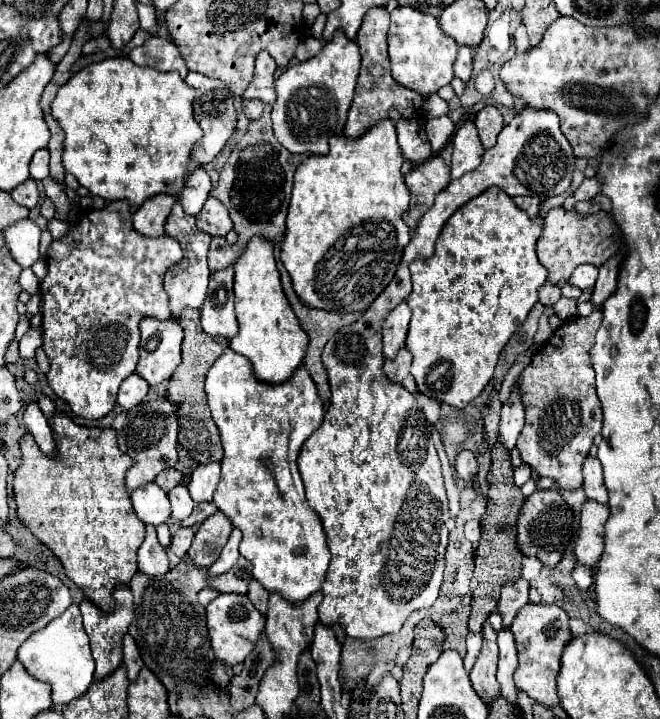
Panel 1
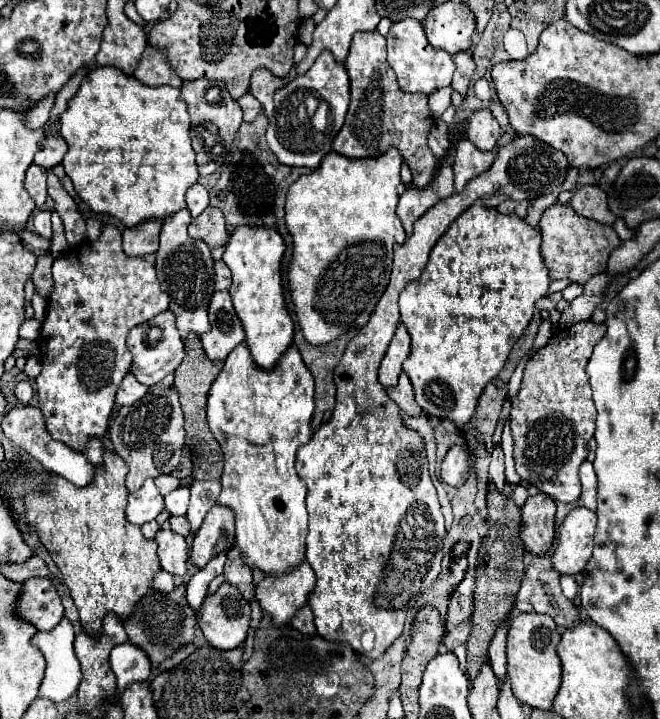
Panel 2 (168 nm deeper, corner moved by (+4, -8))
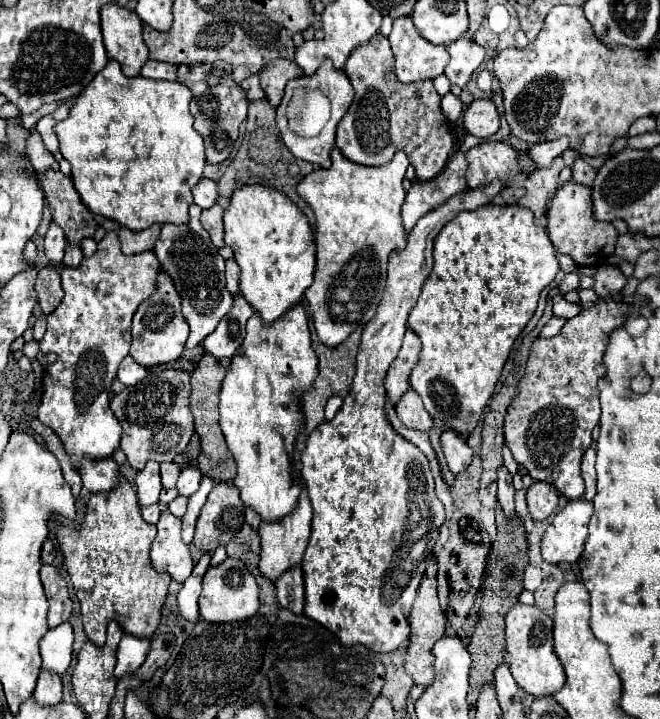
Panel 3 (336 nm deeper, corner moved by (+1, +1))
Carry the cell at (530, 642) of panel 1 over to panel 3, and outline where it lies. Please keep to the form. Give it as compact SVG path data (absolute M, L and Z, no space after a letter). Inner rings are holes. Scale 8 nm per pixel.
M515 604L505 616L505 662L511 668L515 682L535 698L553 696L565 684L565 670L557 654L553 652L553 620L537 606Z

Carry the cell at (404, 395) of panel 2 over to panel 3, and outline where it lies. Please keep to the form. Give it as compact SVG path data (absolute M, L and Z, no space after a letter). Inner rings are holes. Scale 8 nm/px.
M409 388L401 398L399 404L395 404L395 410L401 418L401 422L409 428L417 428L417 430L429 430L433 424L433 418L429 416L429 412L423 408L423 402L419 400L419 394Z

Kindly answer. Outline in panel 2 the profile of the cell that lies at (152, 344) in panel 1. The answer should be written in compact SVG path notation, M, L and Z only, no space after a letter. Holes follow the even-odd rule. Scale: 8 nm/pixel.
M170 309L164 313L158 313L156 317L152 317L152 321L136 325L128 333L126 345L132 353L132 369L130 371L136 375L136 379L140 383L144 383L148 387L158 385L168 373L174 373L176 367L184 359L184 341L176 329L176 317Z

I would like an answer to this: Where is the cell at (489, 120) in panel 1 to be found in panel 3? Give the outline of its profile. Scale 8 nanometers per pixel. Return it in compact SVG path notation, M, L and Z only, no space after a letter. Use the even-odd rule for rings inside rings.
M487 98L473 100L463 116L463 126L469 134L477 138L489 138L499 130L499 112L495 104Z

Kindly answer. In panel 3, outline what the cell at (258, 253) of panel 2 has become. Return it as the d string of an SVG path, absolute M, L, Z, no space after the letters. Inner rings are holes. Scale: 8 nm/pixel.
M241 188L229 202L225 210L225 244L233 250L235 260L241 268L239 276L239 292L251 304L251 308L261 316L263 324L273 324L287 310L297 306L303 300L305 290L311 286L313 270L315 270L315 250L313 250L313 234L303 212L291 202L285 200L283 194L271 192L271 188Z

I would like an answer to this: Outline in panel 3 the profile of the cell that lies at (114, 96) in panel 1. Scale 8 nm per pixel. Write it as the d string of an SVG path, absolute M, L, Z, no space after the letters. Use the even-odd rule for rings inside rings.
M109 60L103 72L75 98L69 116L55 126L63 158L71 164L73 184L83 204L101 216L117 220L131 230L143 230L153 222L187 222L187 208L193 202L191 190L203 176L203 136L193 130L189 112L191 90L181 82L127 78L119 62Z

